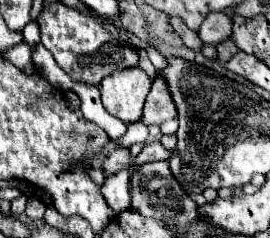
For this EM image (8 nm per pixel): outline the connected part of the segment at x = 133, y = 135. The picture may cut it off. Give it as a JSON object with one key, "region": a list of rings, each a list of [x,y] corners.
{"region":[[[134,122],[134,124],[128,126],[126,134],[124,134],[120,140],[116,140],[116,144],[122,146],[122,148],[130,148],[132,144],[136,144],[136,142],[146,142],[146,140],[148,140],[148,128],[146,128],[146,124]]]}

